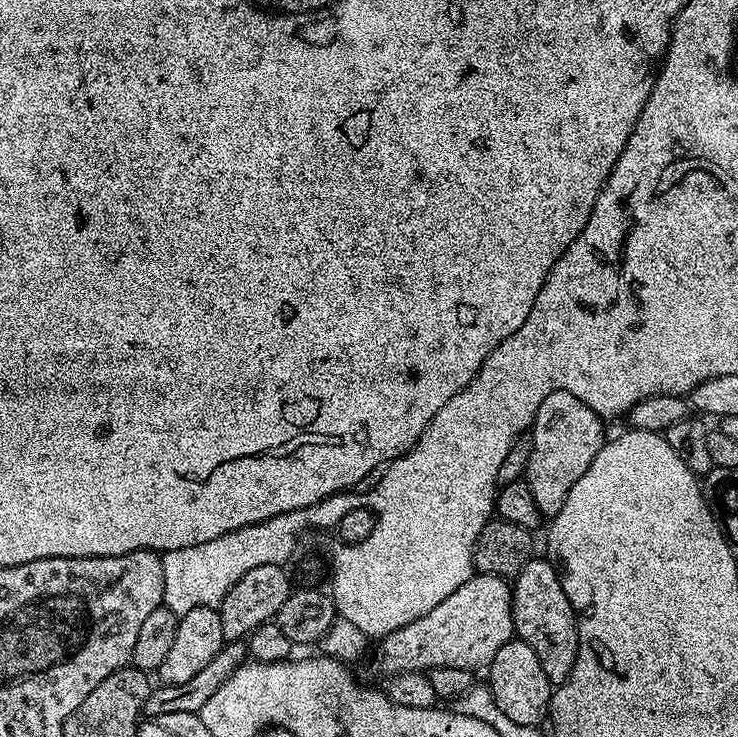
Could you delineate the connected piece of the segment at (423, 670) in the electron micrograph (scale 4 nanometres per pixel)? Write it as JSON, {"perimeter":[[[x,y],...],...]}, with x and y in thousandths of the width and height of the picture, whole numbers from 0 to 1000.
{"perimeter":[[[642,779],[610,811],[593,817],[583,833],[572,833],[572,839],[519,864],[514,870],[515,901],[526,915],[580,915],[588,906],[656,909],[695,863],[694,792],[682,782]]]}

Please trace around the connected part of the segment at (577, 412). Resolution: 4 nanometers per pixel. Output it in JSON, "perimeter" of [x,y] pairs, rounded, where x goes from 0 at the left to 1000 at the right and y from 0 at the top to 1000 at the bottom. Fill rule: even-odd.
{"perimeter":[[[747,532],[734,540],[734,551],[729,551],[718,582],[721,615],[713,642],[733,701],[753,700],[772,670],[772,659],[778,659],[778,654],[783,654],[783,649],[799,638],[799,627],[805,627],[810,611],[816,611],[821,600],[818,574],[809,559],[778,540],[778,535]]]}

